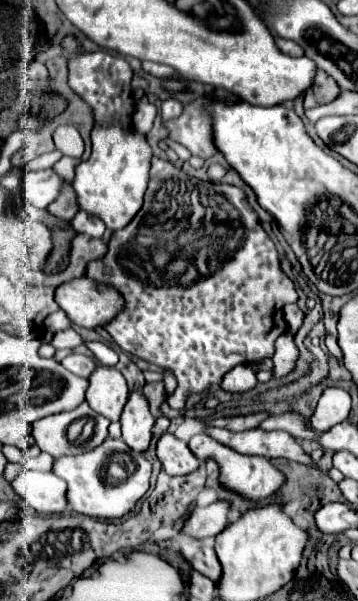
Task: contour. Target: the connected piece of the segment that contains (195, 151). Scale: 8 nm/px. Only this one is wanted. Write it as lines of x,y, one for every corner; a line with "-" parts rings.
204,98
190,102
180,114
180,118
164,122
164,126
168,128
170,138
186,146
192,156
210,158
216,148
212,144
212,122
210,116
204,112
204,104

